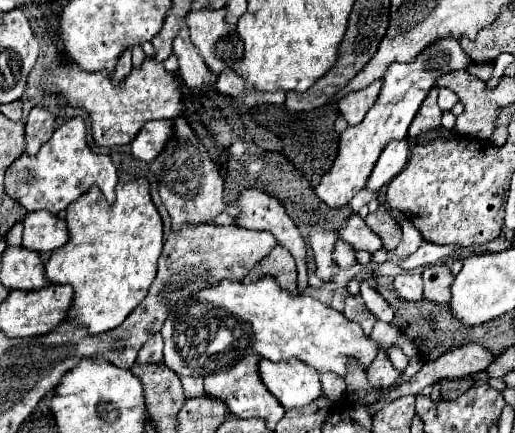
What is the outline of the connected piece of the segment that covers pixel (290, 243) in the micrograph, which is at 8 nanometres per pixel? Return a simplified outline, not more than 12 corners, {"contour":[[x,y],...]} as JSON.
{"contour":[[246,189],[238,225],[270,231],[296,259],[298,291],[308,287],[306,243],[278,199]]}

